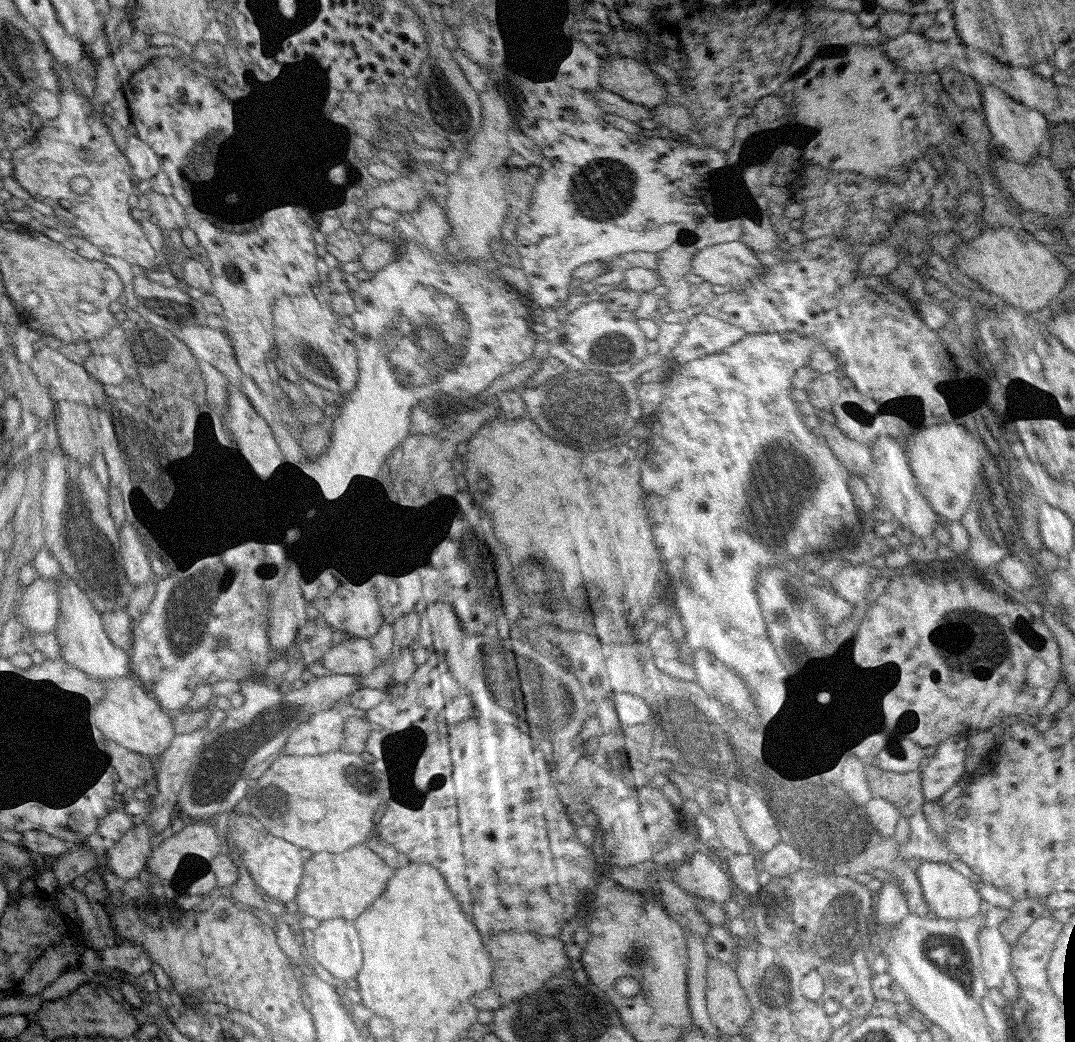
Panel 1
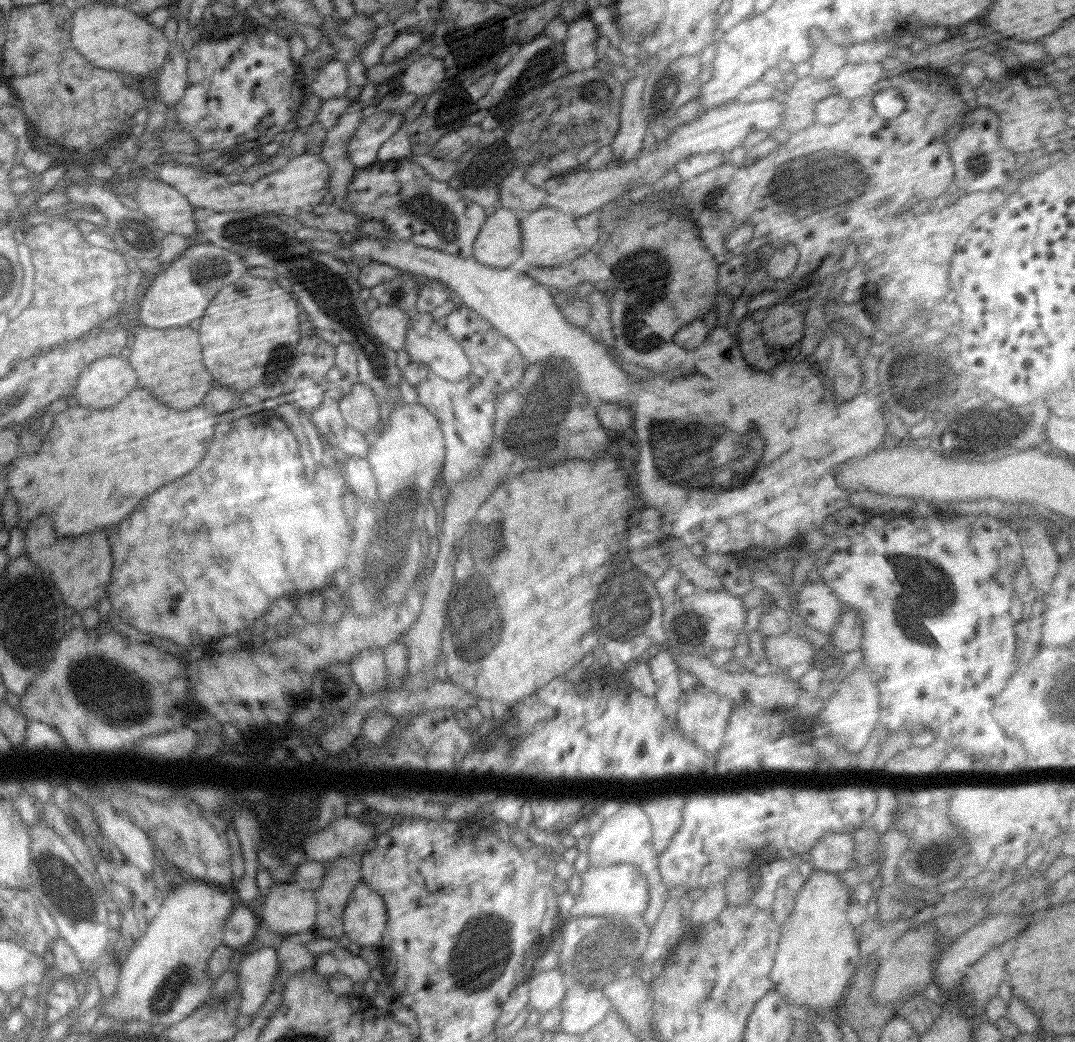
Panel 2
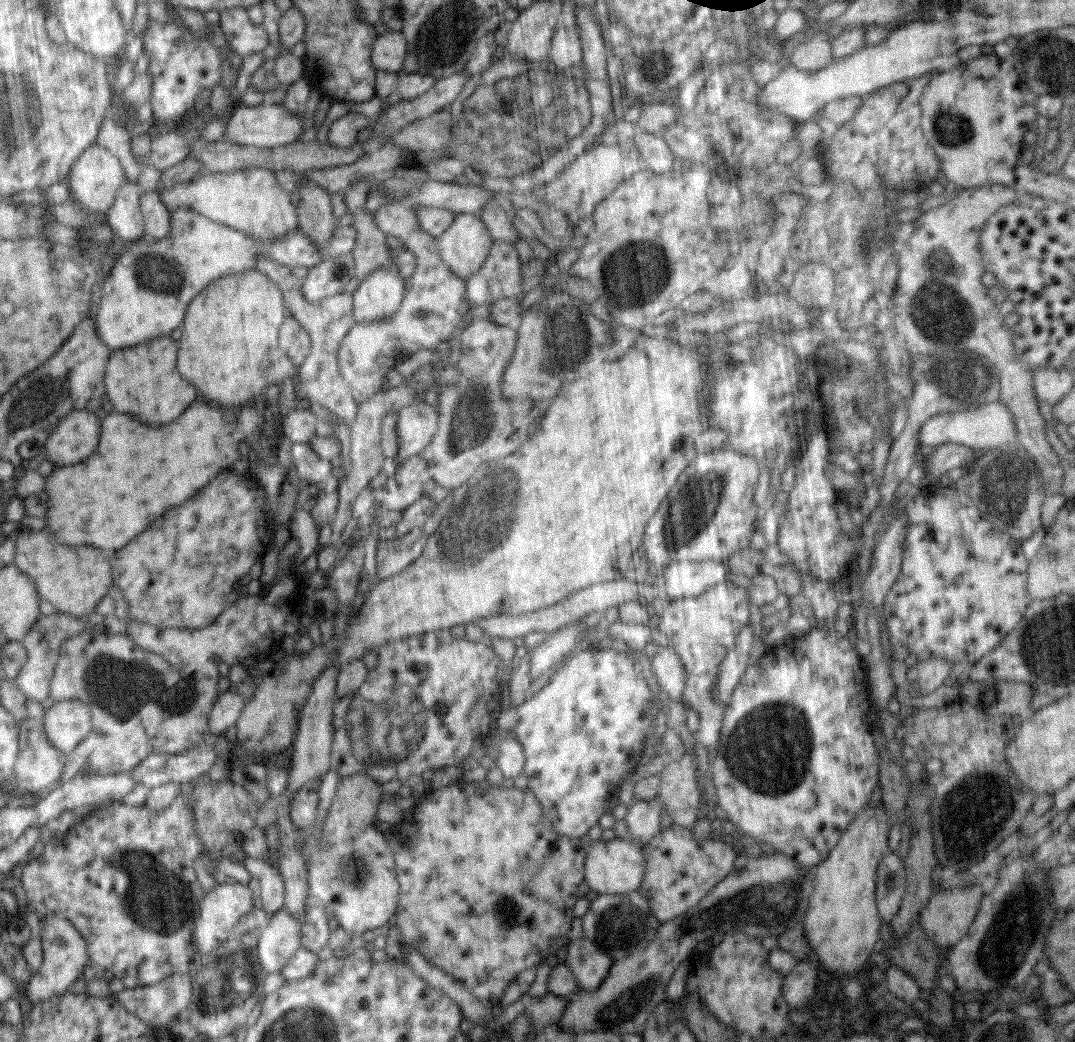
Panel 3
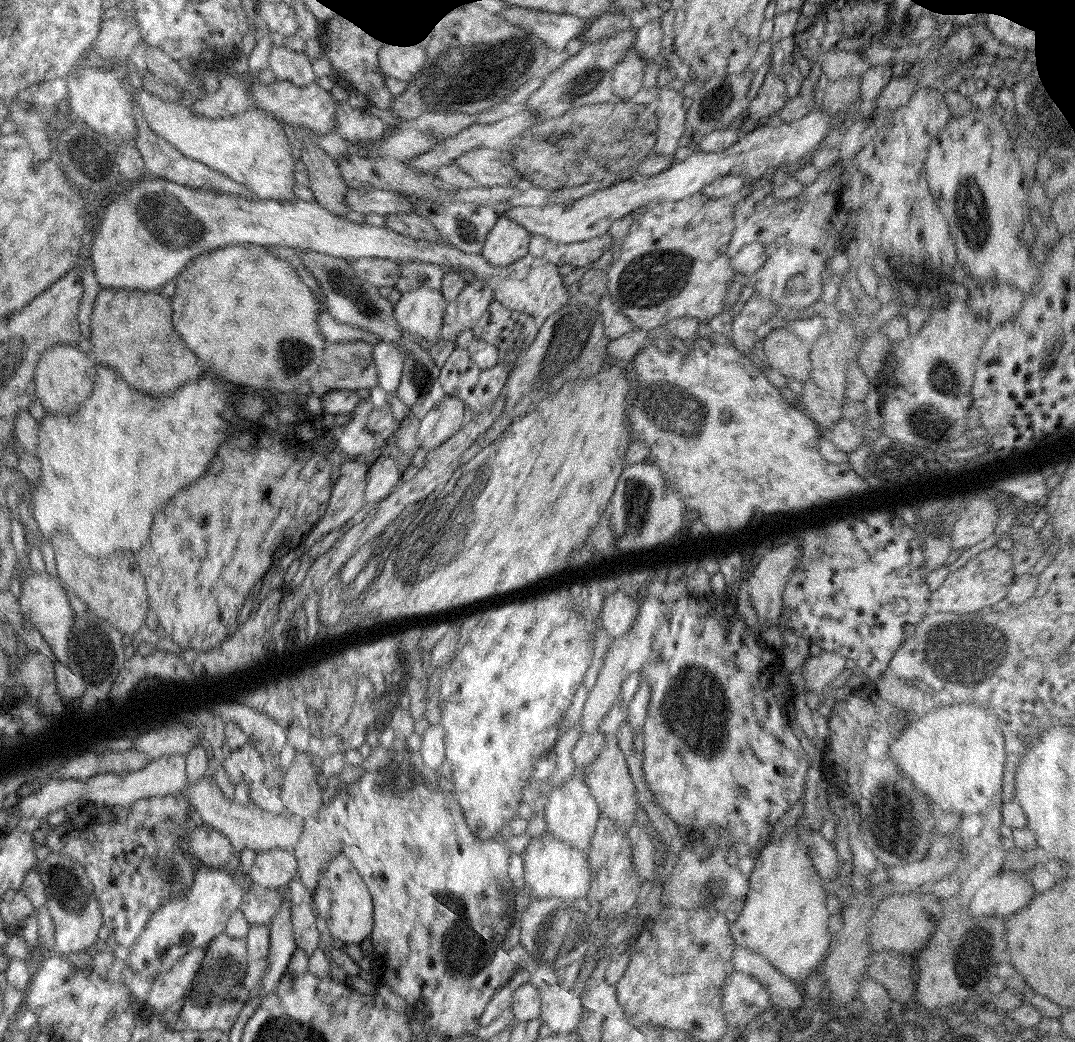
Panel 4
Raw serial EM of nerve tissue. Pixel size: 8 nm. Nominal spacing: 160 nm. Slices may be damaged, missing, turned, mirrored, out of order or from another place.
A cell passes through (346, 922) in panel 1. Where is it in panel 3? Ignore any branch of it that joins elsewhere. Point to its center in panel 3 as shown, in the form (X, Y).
(74, 442)

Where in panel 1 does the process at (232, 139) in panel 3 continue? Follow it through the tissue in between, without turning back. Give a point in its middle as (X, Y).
(83, 637)

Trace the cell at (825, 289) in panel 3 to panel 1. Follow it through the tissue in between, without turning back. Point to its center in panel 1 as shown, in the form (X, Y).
(346, 244)

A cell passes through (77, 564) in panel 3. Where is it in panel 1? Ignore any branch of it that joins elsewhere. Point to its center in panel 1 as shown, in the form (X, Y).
(526, 958)

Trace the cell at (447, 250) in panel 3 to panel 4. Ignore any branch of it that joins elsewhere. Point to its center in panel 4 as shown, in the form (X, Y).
(508, 243)

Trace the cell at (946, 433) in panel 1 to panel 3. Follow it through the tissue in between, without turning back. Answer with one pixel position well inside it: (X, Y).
(614, 866)

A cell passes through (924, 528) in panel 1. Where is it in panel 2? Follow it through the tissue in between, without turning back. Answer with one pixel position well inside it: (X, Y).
(626, 835)

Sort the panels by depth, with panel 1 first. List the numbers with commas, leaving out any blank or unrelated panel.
1, 2, 4, 3

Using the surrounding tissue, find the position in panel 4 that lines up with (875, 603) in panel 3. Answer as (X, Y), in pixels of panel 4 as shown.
(786, 574)

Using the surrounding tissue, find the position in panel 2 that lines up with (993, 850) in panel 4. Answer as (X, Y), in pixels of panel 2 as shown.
(1037, 873)

